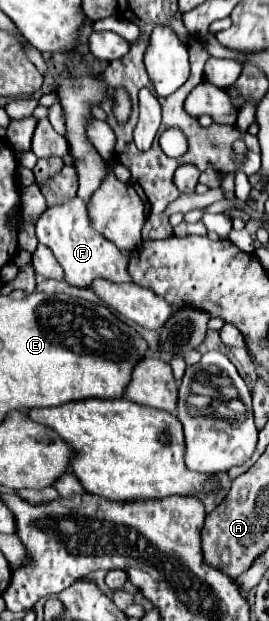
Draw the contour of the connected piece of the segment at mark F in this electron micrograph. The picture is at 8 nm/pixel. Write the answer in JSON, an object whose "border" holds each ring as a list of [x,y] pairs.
{"border":[[[71,198],[61,206],[47,208],[37,220],[37,240],[51,248],[57,262],[63,266],[65,282],[69,286],[91,288],[93,280],[97,278],[115,284],[133,282],[127,272],[127,256],[115,244],[111,244],[107,238],[103,238],[99,232],[91,228],[87,204],[81,198]]]}

